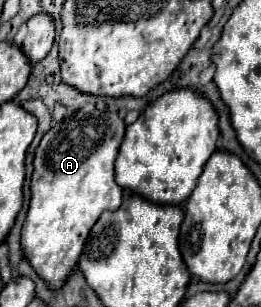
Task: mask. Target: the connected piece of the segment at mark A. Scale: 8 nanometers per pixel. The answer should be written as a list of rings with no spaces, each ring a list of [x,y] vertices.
[[[80,109],[52,125],[34,153],[30,209],[20,233],[24,255],[34,271],[56,291],[74,271],[86,237],[104,211],[116,211],[122,189],[114,181],[114,161],[122,143],[124,119],[108,109]]]

